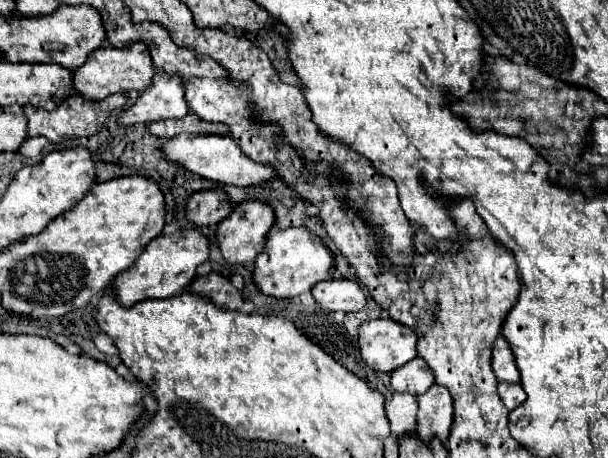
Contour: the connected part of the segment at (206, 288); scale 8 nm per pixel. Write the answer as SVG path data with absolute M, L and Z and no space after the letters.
M210 272L206 276L198 276L190 284L192 292L208 296L218 308L224 310L238 310L244 304L244 296L238 288L232 286L232 282L222 276L220 272Z

